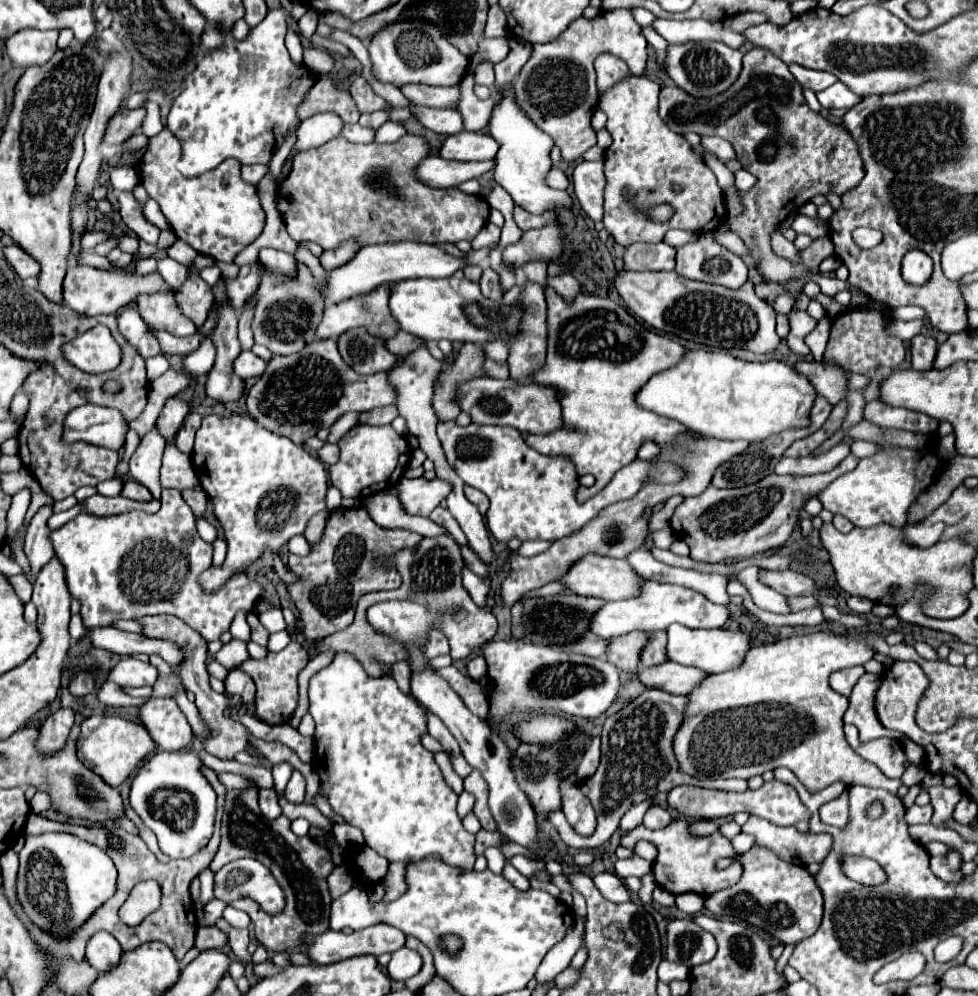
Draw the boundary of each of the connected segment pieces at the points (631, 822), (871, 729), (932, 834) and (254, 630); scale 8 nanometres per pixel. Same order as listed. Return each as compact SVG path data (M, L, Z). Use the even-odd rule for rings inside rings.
M647 798L647 800L643 800L643 802L639 802L637 806L633 806L623 818L621 818L621 830L623 832L629 832L629 830L633 830L635 826L639 826L641 824L641 818L643 818L643 814L645 814L645 810L647 808L651 808L651 804L653 804L653 798Z
M863 674L859 682L855 684L851 696L849 696L849 708L845 712L845 724L853 724L859 730L859 740L869 742L875 738L893 738L893 740L905 740L903 734L885 730L875 716L873 710L873 696L879 688L879 676L875 674Z
M931 823L911 825L908 827L910 836L918 843L925 845L936 840L946 844L946 834L958 834L953 829L934 827Z
M249 614L247 616L247 622L251 626L251 640L261 644L261 646L267 646L267 640L269 640L269 630L259 622L257 614Z

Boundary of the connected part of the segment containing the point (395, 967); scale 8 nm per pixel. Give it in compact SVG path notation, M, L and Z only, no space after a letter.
M399 948L397 952L393 952L387 972L393 980L407 980L415 976L421 970L421 966L423 966L423 958L419 956L419 952L409 948Z

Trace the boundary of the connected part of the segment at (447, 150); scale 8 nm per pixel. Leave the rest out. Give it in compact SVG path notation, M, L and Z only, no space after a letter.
M461 132L445 138L439 156L445 160L479 162L479 160L493 160L497 150L499 144L487 132Z

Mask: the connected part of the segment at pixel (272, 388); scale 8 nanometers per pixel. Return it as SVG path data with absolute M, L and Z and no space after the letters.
M315 340L301 352L275 356L267 362L261 378L247 392L247 412L259 426L303 446L319 428L331 428L345 412L367 412L395 404L395 390L391 390L387 374L361 376L343 362L335 340Z

